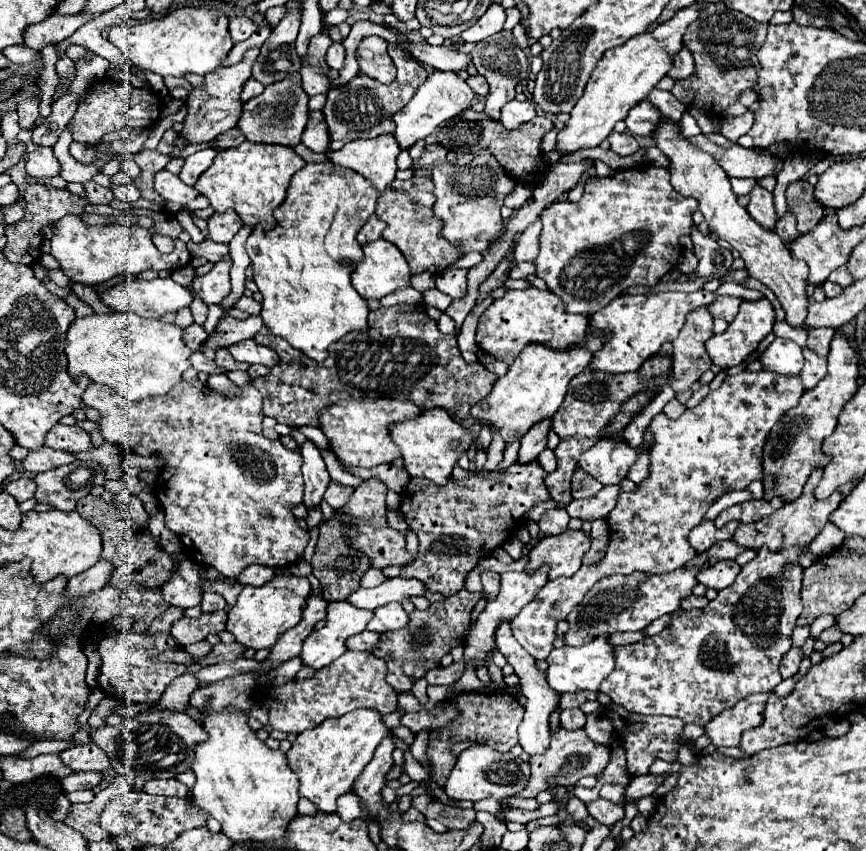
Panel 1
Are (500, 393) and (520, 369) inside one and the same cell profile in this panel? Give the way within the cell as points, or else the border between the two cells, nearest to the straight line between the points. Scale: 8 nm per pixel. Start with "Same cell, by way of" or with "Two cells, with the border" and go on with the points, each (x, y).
Same cell, by way of (500, 389)

